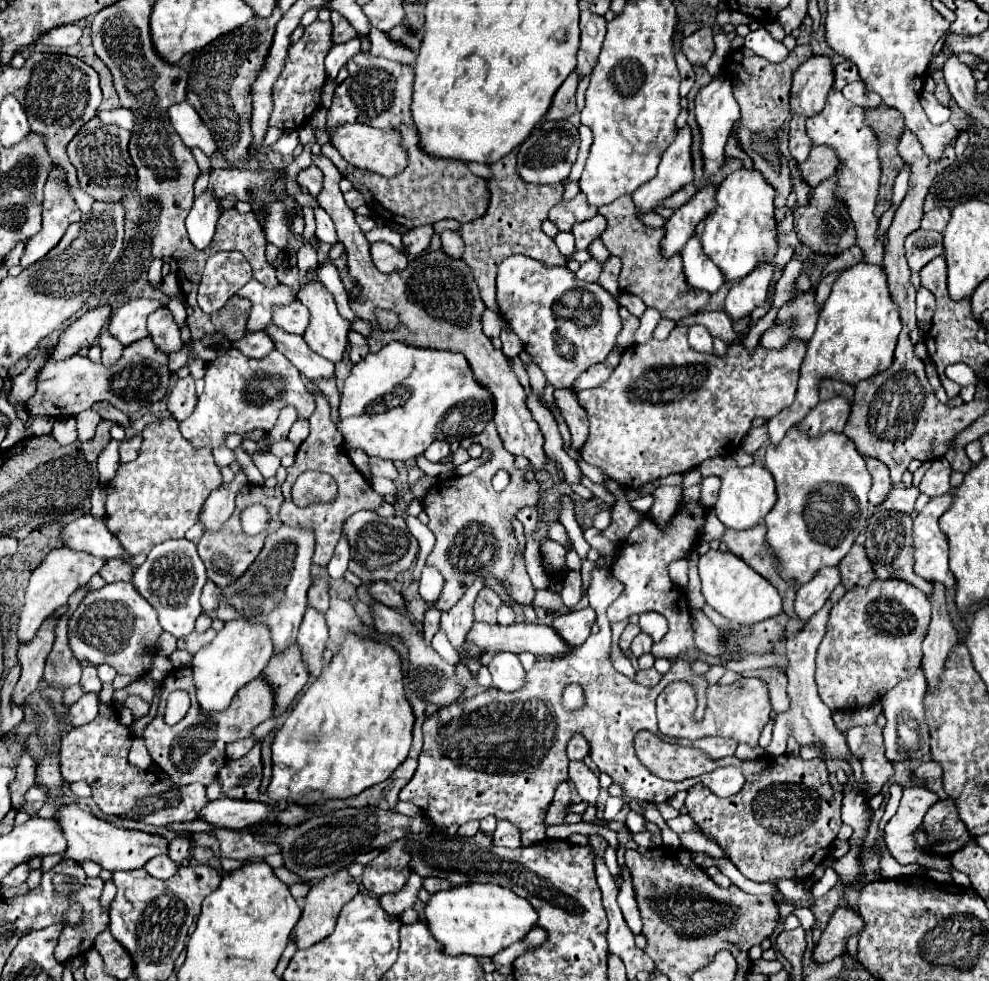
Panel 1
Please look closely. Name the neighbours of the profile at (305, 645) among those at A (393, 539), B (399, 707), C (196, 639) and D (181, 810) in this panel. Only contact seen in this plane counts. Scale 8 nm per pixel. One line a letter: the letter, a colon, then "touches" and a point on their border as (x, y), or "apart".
A: apart
B: touches (319, 672)
C: apart
D: apart

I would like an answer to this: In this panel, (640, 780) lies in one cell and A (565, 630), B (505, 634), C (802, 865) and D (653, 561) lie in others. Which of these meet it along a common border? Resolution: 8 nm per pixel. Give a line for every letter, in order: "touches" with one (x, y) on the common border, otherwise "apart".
A: touches (594, 613)
B: touches (555, 657)
C: touches (723, 796)
D: touches (614, 599)

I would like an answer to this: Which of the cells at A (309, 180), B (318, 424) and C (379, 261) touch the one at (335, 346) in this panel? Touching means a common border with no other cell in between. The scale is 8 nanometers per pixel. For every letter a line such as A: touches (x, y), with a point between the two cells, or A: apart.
A: apart
B: apart
C: apart

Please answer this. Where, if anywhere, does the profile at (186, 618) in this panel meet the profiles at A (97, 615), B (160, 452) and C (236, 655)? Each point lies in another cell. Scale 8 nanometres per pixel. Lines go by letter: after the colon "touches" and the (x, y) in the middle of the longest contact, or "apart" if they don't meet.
A: touches (149, 603)
B: touches (164, 541)
C: apart

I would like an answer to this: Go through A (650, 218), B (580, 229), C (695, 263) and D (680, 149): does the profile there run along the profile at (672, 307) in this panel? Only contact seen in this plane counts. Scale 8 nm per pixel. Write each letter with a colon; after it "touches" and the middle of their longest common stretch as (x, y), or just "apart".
A: touches (644, 223)
B: touches (606, 223)
C: touches (686, 279)
D: touches (634, 204)

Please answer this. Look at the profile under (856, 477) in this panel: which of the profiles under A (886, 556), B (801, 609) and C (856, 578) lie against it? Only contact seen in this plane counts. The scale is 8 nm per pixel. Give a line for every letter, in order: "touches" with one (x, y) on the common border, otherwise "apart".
A: touches (866, 521)
B: touches (817, 572)
C: touches (846, 553)

